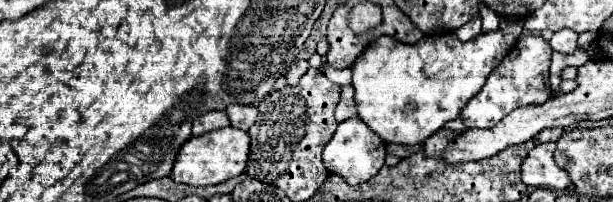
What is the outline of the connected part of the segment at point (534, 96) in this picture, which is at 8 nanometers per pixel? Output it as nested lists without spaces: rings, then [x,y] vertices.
[[[522,36],[514,44],[510,54],[492,70],[484,88],[460,112],[460,118],[464,120],[464,124],[476,126],[476,128],[492,128],[506,114],[510,114],[520,106],[544,104],[552,96],[550,82],[548,82],[550,54],[552,54],[552,48],[542,36]]]

